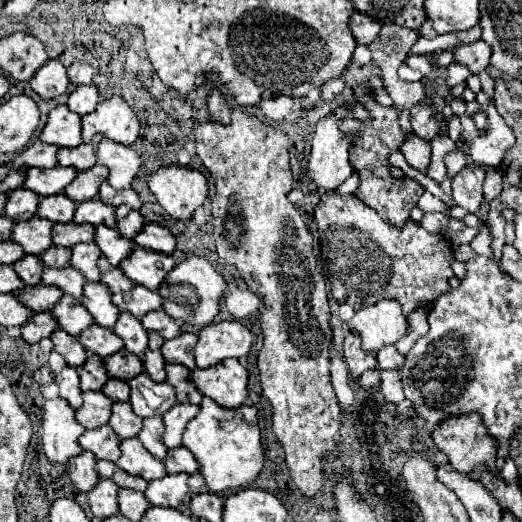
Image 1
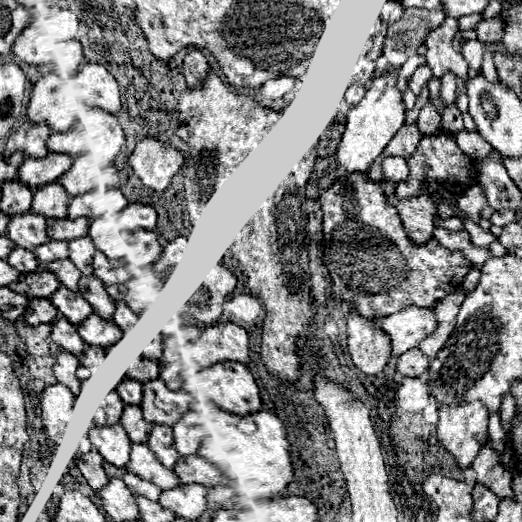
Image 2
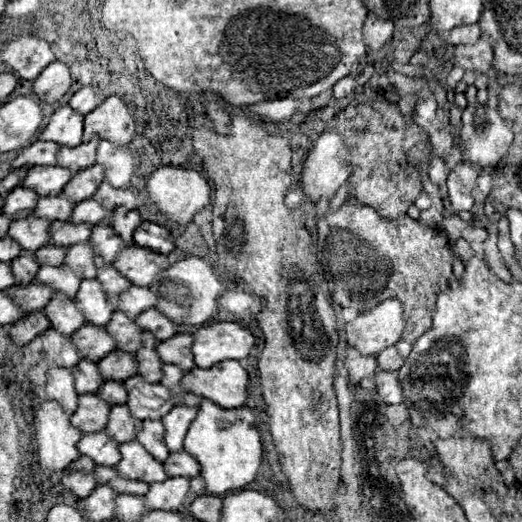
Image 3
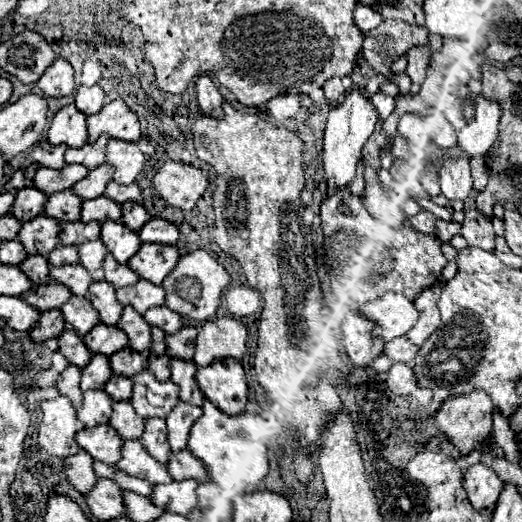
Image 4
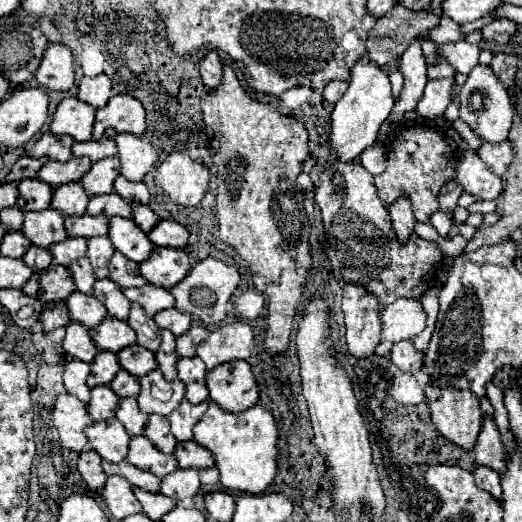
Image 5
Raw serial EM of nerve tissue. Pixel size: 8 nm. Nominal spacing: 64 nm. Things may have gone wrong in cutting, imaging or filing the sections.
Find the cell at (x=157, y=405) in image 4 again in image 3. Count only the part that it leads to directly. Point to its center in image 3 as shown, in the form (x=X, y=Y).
(x=146, y=402)

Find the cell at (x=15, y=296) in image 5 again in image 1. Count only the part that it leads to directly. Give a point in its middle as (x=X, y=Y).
(x=6, y=311)

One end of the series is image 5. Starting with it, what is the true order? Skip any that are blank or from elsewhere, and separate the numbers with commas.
5, 2, 4, 1, 3

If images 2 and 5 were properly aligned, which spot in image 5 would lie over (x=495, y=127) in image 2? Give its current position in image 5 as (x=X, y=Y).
(x=481, y=126)

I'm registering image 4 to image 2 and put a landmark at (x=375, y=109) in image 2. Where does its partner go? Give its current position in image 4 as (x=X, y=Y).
(x=356, y=109)

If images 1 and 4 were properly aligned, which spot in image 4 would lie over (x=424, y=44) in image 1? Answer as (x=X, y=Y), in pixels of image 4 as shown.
(x=417, y=48)

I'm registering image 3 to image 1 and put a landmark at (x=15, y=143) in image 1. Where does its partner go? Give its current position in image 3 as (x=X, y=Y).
(x=19, y=141)

